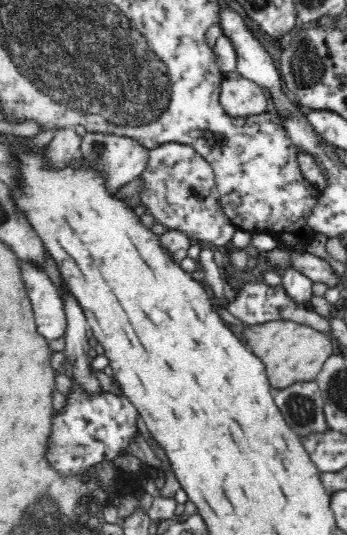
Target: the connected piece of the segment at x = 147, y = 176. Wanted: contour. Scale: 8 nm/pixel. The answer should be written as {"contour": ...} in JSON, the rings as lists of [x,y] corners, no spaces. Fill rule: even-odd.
{"contour":[[[170,142],[148,150],[148,163],[139,179],[140,205],[145,207],[144,213],[151,215],[155,223],[163,225],[165,231],[182,230],[190,241],[202,247],[218,246],[222,249],[234,237],[234,232],[238,227],[226,217],[222,209],[221,195],[212,166],[194,148]]]}

